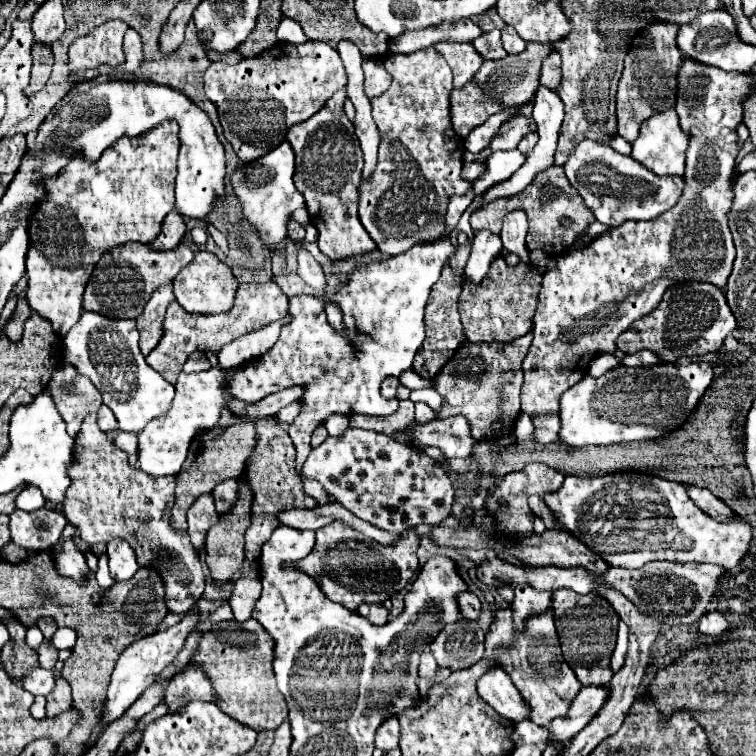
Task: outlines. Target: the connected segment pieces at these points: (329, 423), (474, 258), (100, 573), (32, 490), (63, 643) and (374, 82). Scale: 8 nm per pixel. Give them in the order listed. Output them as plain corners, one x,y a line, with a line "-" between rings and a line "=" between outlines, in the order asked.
330,415
326,421
324,421
324,427
328,429
328,435
332,437
340,437
342,431
348,427
350,419
346,415
=
478,231
474,235
472,253
466,265
466,279
470,283
482,283
488,275
490,265
504,253
502,239
490,231
=
106,553
98,558
98,571
95,573
95,577
98,584
104,588
110,587
115,582
110,575
=
24,487
16,497
16,507
24,509
24,511
44,507
44,497
40,495
40,489
38,487
=
64,627
64,629
58,629
58,631
52,635
50,647
54,647
54,649
72,649
74,643
76,643
76,639
76,631
=
368,59
362,63
362,69
364,69
364,91
369,99
382,95
390,87
392,77
386,73
384,63

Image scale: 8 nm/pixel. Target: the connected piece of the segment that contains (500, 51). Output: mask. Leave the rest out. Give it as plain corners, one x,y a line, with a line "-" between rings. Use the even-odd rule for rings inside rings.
492,29
492,31
486,31
482,33
478,39
474,39
472,43
476,47
476,51
484,57
484,59
504,59
504,55
508,55
502,47
502,41
500,41
500,31
498,29

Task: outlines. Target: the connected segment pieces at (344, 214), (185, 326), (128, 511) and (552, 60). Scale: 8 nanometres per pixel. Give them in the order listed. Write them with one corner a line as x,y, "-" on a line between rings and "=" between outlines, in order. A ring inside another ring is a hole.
344,87
332,95
320,113
312,115
306,123
292,125
286,135
286,141
292,145
296,155
294,185
304,195
310,219
318,229
318,247
332,263
372,253
376,249
376,243
372,243
372,237
364,231
358,219
358,187
362,181
360,175
364,161
354,125
344,115
346,99
348,89
=
244,283
236,291
236,303
232,305
230,311
218,313
218,315
192,315
180,307
180,303
172,301
166,317
164,317
164,335
156,349
146,357
148,365
154,367
168,383
176,383
176,377
182,371
182,365
186,363
186,357
192,355
194,351
204,351
204,353
214,353
218,355
220,349
234,339
248,335
256,329
262,329
270,325
272,321
282,319
288,313
288,297
282,293
282,289
274,283
=
88,415
76,435
76,457
70,467
70,477
72,477
72,485
66,491
62,513
78,529
80,539
88,545
110,543
112,539
128,541
140,565
152,565
154,569
160,569
162,575
166,577
164,583
166,583
168,609
174,613
188,611
204,591
204,573
188,535
176,533
168,525
168,511
174,505
174,477
154,479
150,475
144,475
142,469
132,469
128,465
128,453
114,447
112,439
108,439
108,435
100,431
100,427
96,425
96,415
=
552,51
546,59
544,59
544,65
542,65
542,75
540,75
540,83
546,85
548,89
552,91
558,91
560,87
560,53
558,51

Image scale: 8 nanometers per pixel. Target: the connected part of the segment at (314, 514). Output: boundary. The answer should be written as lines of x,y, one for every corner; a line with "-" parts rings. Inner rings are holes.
338,503
316,505
314,509
288,509
288,511
282,511
278,515
278,519
282,525
298,527
298,529
312,529
312,531
318,531
334,521
340,521
340,523
352,527
354,531
358,531
360,535
378,541
380,545
392,545
402,535
402,533
394,533
394,531
380,531
378,527
364,523
362,519
358,519
356,515
352,515

